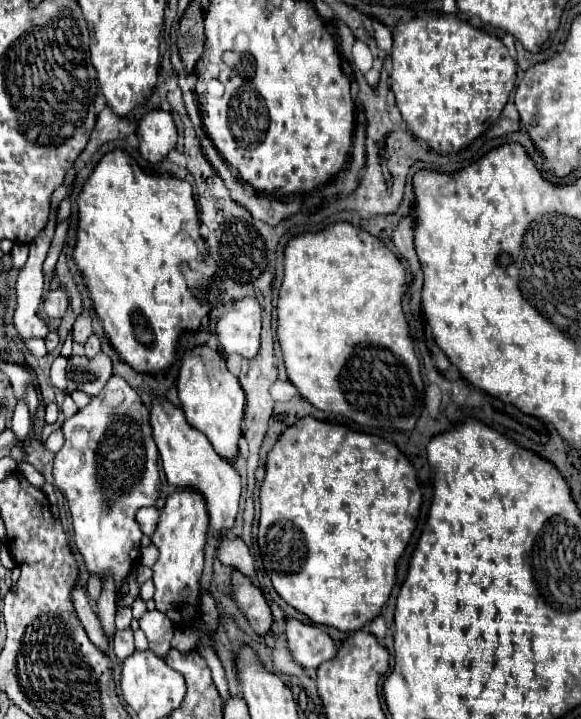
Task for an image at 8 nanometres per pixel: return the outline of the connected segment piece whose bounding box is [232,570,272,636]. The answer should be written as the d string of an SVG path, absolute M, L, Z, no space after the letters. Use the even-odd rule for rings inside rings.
M234 570L232 584L234 584L234 600L246 614L254 632L260 636L270 634L272 632L272 612L270 612L266 598L258 590L258 586L252 586L252 582L238 570Z

